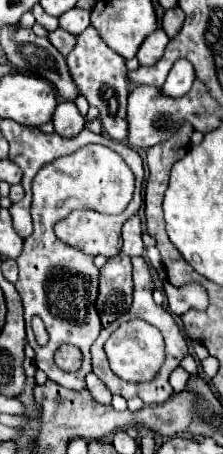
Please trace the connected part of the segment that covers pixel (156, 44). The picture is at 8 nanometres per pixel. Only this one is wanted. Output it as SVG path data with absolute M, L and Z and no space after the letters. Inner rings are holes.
M158 28L152 36L148 36L148 38L142 42L142 46L140 46L138 54L136 54L140 66L154 66L154 64L162 58L168 40L170 40L170 38L166 36L166 32L164 32L162 28Z

